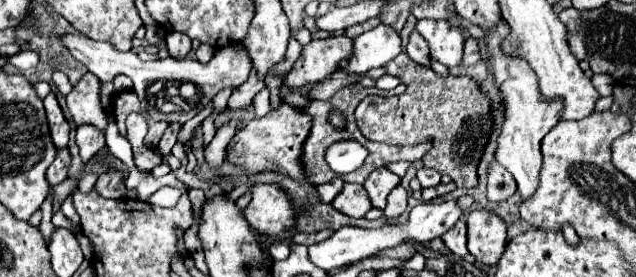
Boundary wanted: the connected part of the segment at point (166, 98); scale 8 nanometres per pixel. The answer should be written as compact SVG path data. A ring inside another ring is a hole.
M62 34L60 42L70 50L70 54L82 62L92 74L100 78L100 82L112 82L116 74L126 74L132 84L134 92L140 98L142 112L150 116L152 120L166 120L166 122L176 122L176 124L186 124L190 118L194 118L200 110L204 110L210 100L224 88L238 88L244 84L254 68L254 60L250 58L248 50L244 44L236 46L226 46L218 48L212 56L210 62L202 64L198 60L188 60L188 58L164 58L156 62L142 62L136 52L120 52L108 42L98 42L90 40L84 34ZM184 82L192 82L196 86L196 96L194 98L182 98L180 96L180 86Z

